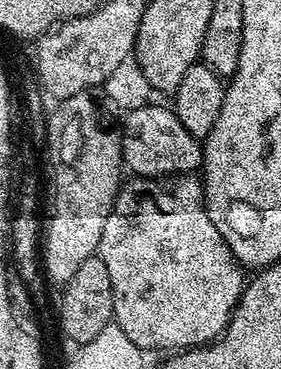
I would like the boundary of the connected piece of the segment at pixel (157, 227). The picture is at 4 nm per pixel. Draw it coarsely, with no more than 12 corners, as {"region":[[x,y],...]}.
{"region":[[201,182],[121,184],[98,250],[137,350],[217,340],[246,273]]}

